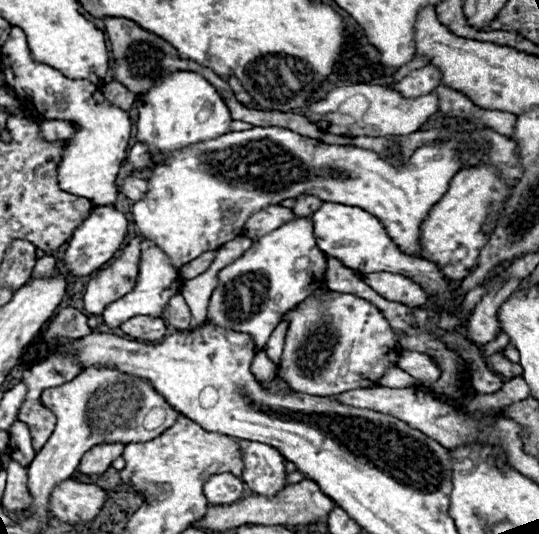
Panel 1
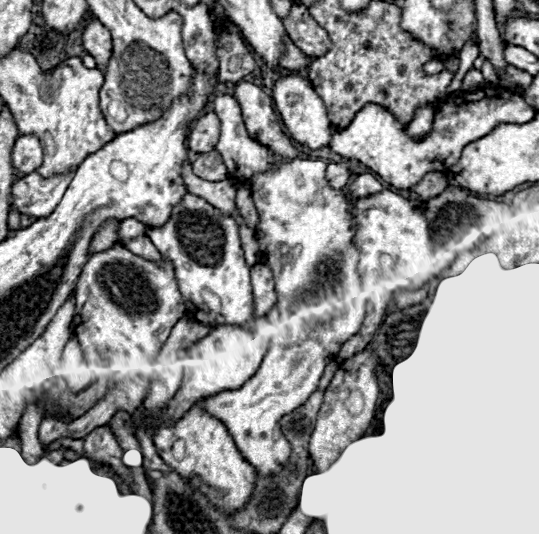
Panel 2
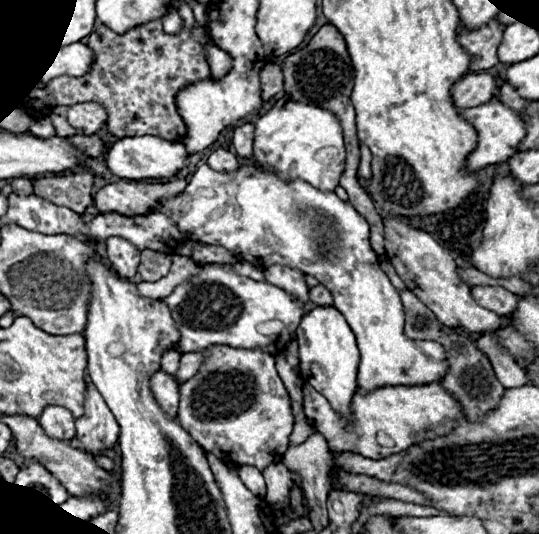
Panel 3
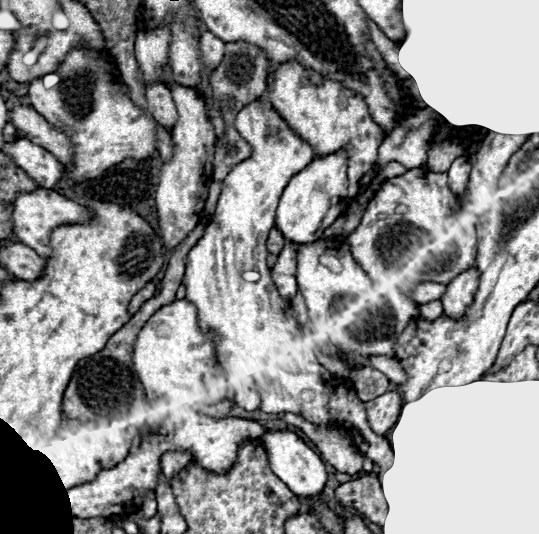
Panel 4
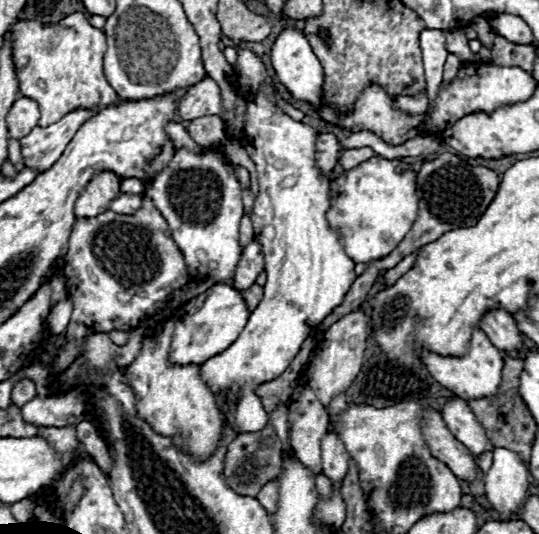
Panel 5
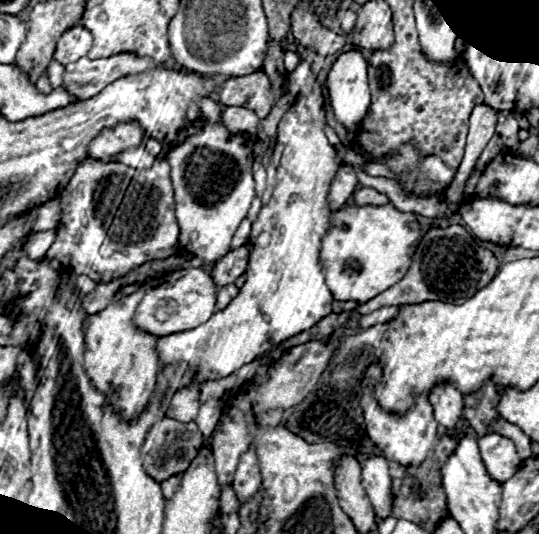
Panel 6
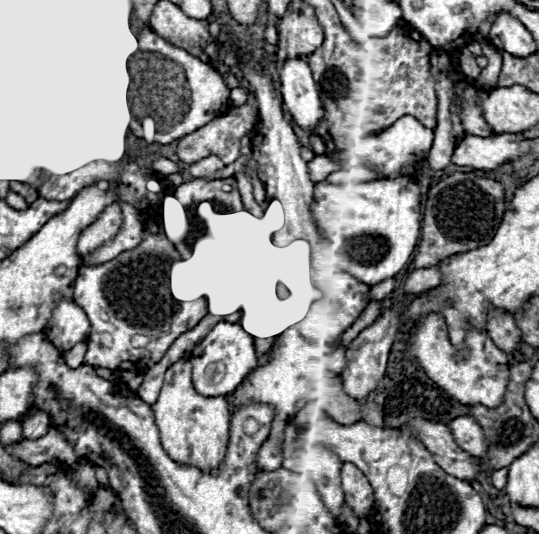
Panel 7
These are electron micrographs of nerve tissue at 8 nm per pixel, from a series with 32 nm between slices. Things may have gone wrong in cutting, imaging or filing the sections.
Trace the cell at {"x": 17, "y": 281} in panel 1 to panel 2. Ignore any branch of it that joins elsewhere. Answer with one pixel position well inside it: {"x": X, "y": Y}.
{"x": 312, "y": 40}

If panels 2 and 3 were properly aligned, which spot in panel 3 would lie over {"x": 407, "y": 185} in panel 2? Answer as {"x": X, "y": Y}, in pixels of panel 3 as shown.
{"x": 264, "y": 101}

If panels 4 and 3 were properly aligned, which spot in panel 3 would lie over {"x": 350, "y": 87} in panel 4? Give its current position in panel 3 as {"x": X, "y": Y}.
{"x": 389, "y": 454}

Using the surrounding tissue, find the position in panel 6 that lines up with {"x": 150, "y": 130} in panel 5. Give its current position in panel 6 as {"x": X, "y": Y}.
{"x": 188, "y": 102}

